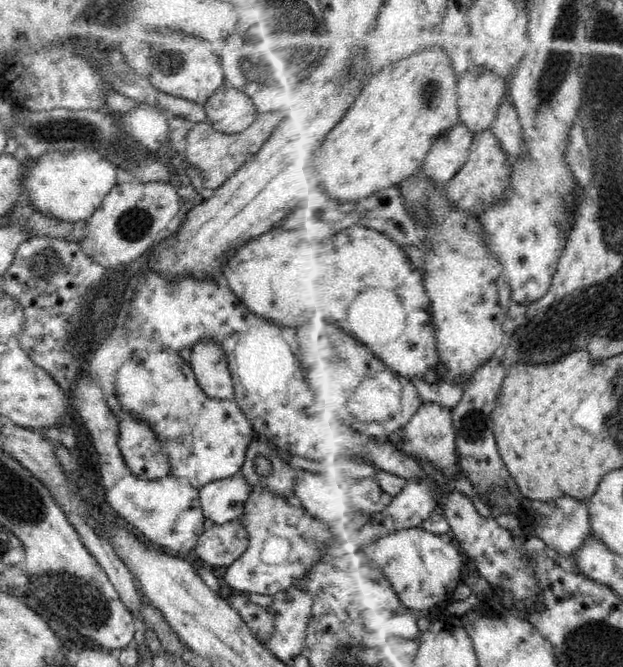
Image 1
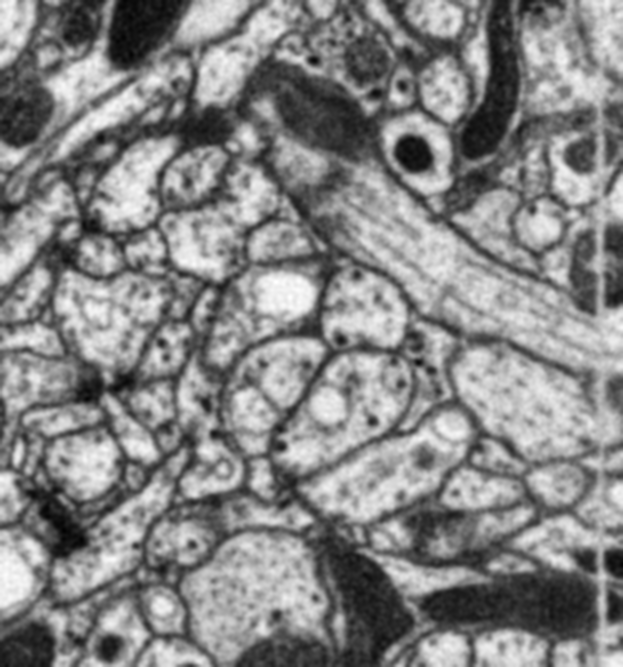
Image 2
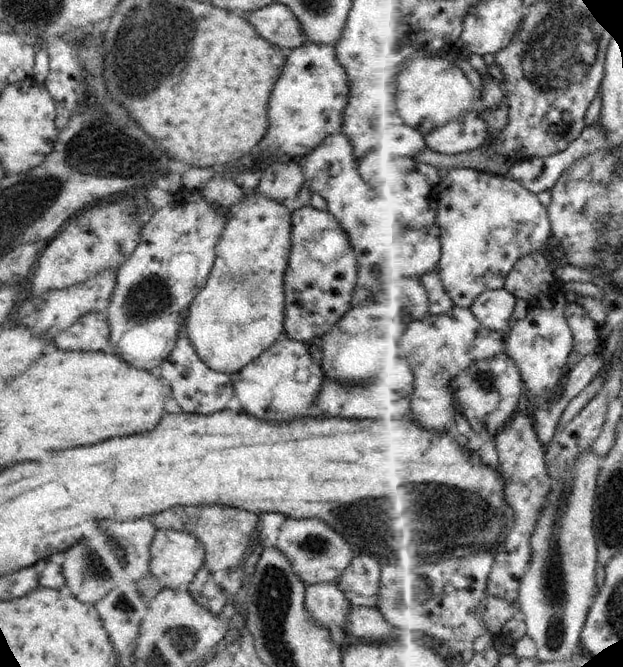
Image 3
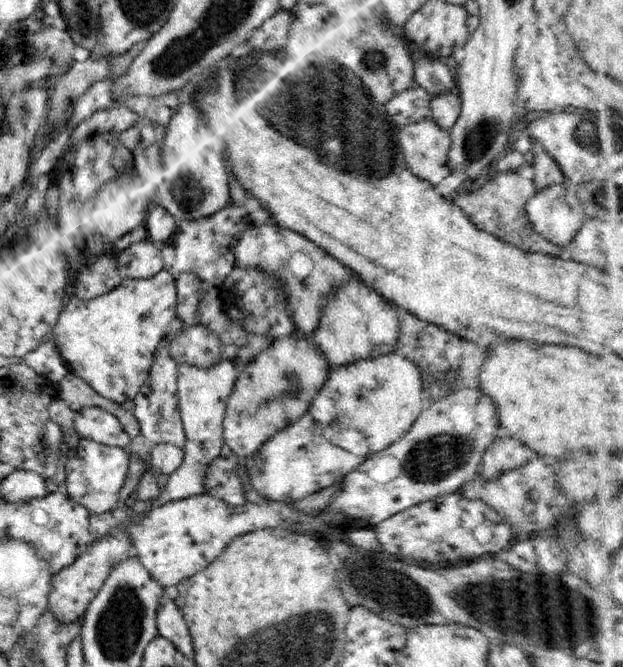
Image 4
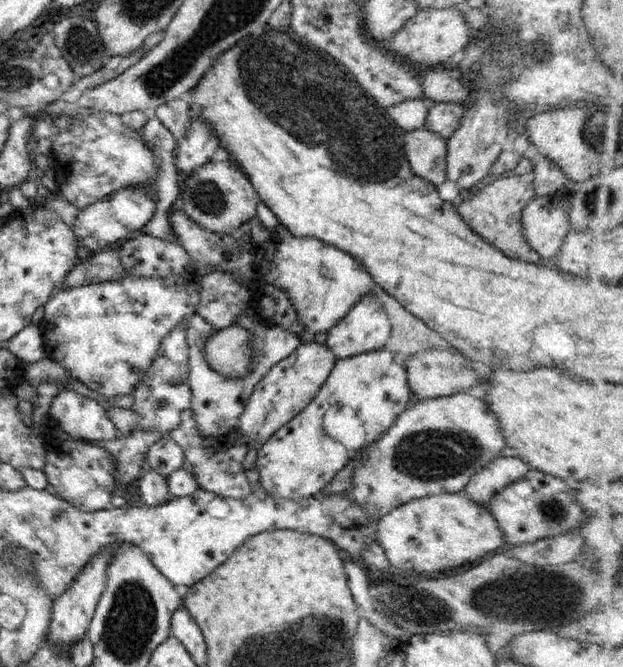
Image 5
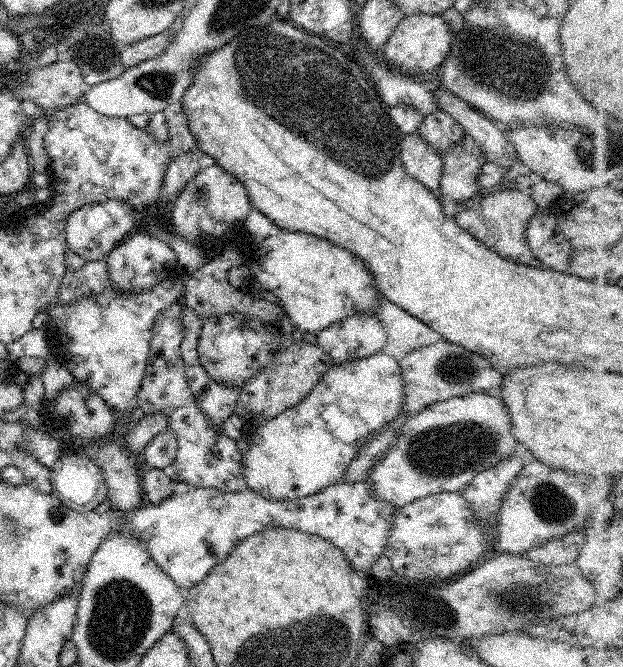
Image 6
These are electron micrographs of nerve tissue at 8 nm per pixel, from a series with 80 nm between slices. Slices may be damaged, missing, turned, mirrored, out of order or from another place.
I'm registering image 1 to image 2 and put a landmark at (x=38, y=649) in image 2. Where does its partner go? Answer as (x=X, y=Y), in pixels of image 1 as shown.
(x=601, y=642)

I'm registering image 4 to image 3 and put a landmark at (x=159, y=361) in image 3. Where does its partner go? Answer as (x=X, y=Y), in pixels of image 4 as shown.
(x=457, y=398)

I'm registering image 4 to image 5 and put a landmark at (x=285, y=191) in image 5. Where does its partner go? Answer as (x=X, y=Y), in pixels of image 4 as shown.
(x=265, y=183)

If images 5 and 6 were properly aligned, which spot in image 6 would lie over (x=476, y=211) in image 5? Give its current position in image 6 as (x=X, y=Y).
(x=474, y=218)

